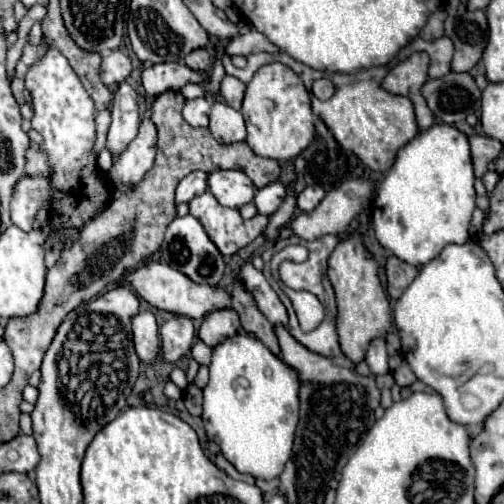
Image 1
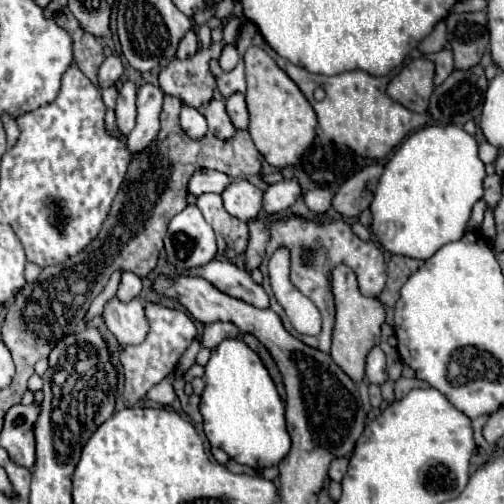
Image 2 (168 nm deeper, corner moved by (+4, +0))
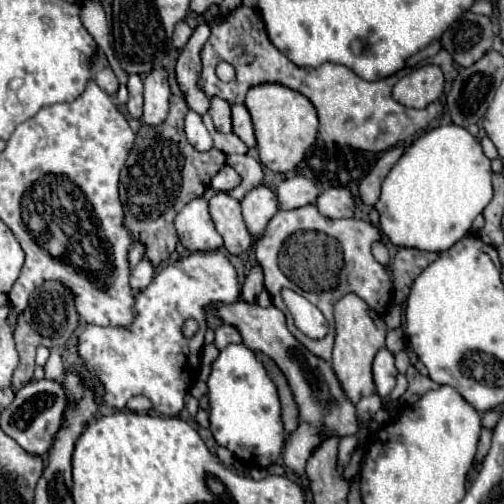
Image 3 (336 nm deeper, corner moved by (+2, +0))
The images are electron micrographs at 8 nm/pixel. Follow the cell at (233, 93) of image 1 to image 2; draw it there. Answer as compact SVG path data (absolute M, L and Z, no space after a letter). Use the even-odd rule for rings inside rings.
M231 94L231 98L225 98L225 106L227 112L231 116L231 122L237 130L245 130L249 124L249 116L247 116L247 106L245 106L245 96L239 94Z

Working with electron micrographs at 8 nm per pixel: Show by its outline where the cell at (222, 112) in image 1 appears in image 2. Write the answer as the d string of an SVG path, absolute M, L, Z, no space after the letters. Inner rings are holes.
M211 100L209 102L209 108L205 112L205 118L207 118L207 124L209 124L209 134L217 136L217 138L233 138L235 136L235 126L225 110L225 102L223 100Z

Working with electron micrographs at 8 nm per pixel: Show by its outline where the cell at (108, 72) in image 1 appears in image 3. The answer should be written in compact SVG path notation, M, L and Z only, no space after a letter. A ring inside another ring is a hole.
M103 68L95 74L95 82L97 86L101 86L101 90L105 90L109 96L115 96L117 90L119 90L119 80L117 76L113 74L111 68Z

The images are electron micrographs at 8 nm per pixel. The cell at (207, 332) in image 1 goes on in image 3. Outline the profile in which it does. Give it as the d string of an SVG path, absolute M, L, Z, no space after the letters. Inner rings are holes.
M223 324L215 330L215 346L219 350L223 350L227 344L239 344L241 342L241 334L235 326L229 326L229 324Z

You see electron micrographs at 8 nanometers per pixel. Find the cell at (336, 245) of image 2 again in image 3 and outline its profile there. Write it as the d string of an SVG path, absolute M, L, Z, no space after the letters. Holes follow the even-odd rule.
M309 204L297 210L279 210L269 222L263 238L255 246L257 264L263 270L265 288L269 290L273 304L277 308L283 308L285 304L281 298L281 290L283 286L291 286L295 292L299 292L311 304L315 304L327 318L329 334L323 340L309 340L301 336L297 338L311 354L325 358L325 362L331 360L331 350L335 341L334 304L339 298L353 292L365 300L367 306L377 314L385 314L393 302L393 282L387 270L371 254L371 246L379 240L383 240L381 232L371 222L357 218L331 220L319 214L319 210L313 204ZM317 230L325 234L317 234ZM327 234L339 240L339 244L343 246L343 258L341 246L337 246L337 242L333 242L333 238L329 238Z

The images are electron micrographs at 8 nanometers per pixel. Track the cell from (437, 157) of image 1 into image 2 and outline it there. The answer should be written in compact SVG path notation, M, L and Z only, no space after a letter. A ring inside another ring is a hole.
M425 126L411 136L395 150L387 160L385 170L379 178L373 202L371 202L371 232L375 240L389 250L391 254L427 260L443 244L459 240L465 234L467 220L471 216L473 204L483 198L483 178L485 166L477 156L477 142L459 126Z

